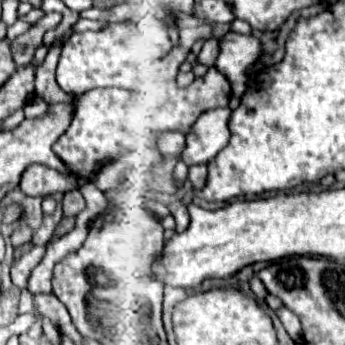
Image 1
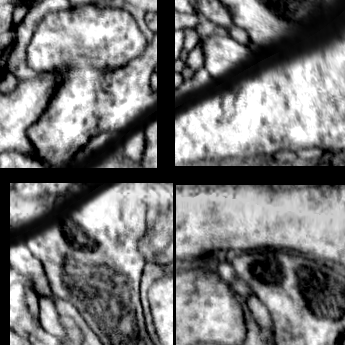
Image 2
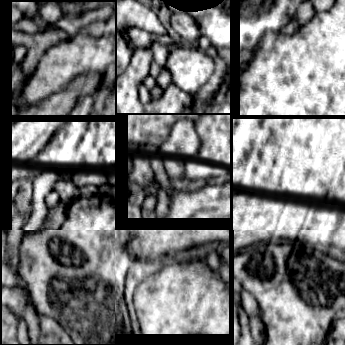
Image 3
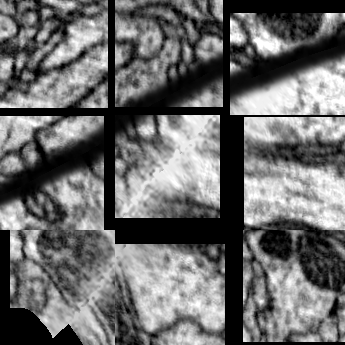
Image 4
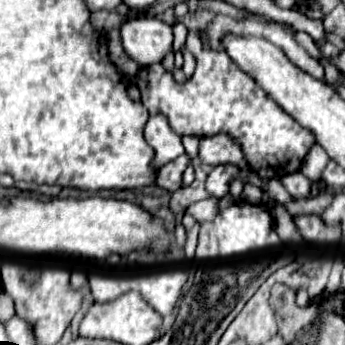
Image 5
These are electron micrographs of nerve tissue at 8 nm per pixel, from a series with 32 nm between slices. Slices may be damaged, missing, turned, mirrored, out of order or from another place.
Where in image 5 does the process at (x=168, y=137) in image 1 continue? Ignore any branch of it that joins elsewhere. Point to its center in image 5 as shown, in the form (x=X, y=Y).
(x=190, y=143)

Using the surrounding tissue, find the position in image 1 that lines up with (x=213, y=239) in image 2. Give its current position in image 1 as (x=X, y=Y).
(x=241, y=254)

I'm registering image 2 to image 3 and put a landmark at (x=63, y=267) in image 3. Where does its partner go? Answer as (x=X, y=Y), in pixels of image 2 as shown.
(x=76, y=250)

